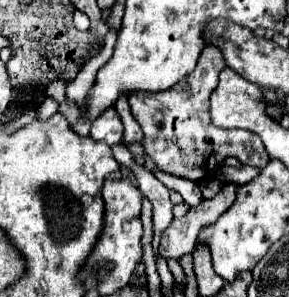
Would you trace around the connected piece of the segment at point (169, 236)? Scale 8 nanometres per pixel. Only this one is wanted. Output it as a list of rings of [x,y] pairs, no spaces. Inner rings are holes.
[[[234,182],[224,184],[214,198],[204,200],[200,206],[190,208],[186,216],[174,218],[160,236],[160,248],[158,248],[160,256],[166,260],[168,258],[178,260],[180,256],[192,252],[198,238],[198,230],[202,230],[206,222],[216,222],[216,218],[222,216],[222,212],[226,212],[232,206],[236,190],[238,184]]]

